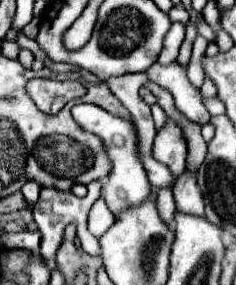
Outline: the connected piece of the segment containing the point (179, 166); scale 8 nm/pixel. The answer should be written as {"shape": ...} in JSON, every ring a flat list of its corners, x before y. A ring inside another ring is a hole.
{"shape":[[168,118,166,124,156,132,154,146,152,146,152,156,166,164,172,174,182,174,184,164,186,164,186,138,182,132,182,126,174,120]]}

